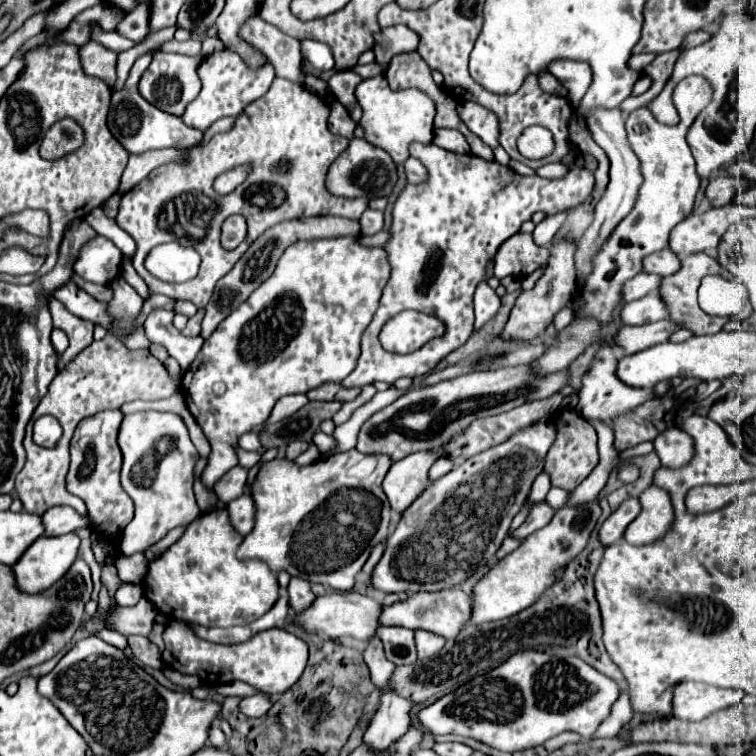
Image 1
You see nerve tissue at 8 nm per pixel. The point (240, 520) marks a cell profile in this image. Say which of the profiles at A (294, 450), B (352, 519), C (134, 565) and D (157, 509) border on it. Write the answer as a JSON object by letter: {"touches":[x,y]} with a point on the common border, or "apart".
{"A":"apart","B":{"touches":[254,512]},"C":"apart","D":"apart"}

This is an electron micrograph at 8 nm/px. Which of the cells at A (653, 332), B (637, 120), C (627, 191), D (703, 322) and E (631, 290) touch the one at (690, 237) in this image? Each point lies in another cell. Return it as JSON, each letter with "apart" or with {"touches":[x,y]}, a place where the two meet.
{"A":"apart","B":{"touches":[674,227]},"C":"apart","D":{"touches":[692,253]},"E":"apart"}

